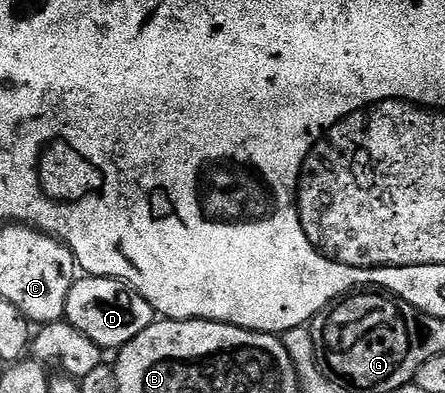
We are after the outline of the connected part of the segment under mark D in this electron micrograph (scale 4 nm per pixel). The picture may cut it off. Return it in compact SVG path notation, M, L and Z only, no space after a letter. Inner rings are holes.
M80 276L69 291L65 319L81 335L93 339L104 351L118 351L157 320L155 308L142 295L116 277Z

